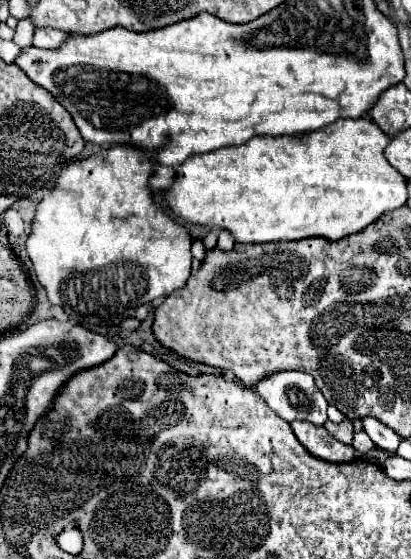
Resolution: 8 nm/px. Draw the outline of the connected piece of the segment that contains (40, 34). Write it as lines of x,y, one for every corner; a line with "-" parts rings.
35,29
35,35
33,35
33,45
35,47
43,47
43,49
55,49
61,45
61,41
65,39
67,35
59,29

